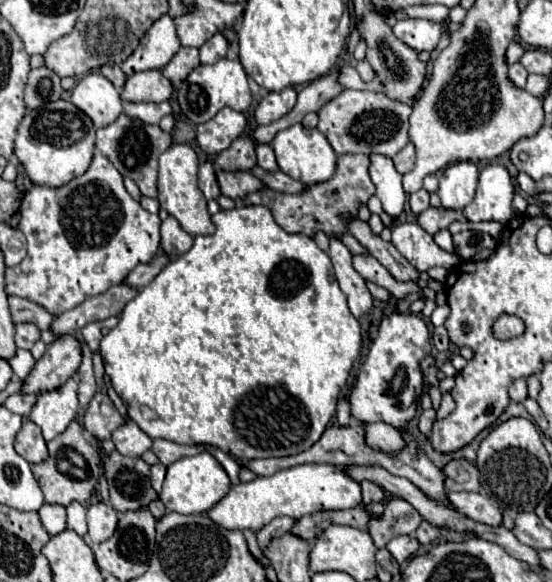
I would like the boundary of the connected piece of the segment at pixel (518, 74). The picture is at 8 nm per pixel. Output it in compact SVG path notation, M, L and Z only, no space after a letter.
M514 63L514 65L510 65L510 69L508 69L508 77L510 77L510 81L516 85L516 87L524 87L524 83L526 83L526 69L520 65L520 63Z

